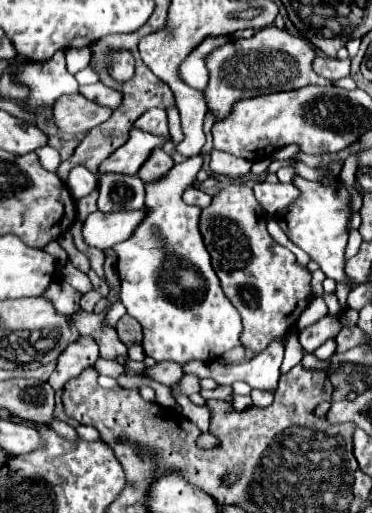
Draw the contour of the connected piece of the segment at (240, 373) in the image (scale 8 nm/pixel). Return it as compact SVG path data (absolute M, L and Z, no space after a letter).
M277 337L267 345L265 351L261 351L257 357L241 365L221 365L219 361L189 361L189 365L183 365L183 373L195 375L199 379L211 377L219 385L245 381L253 389L275 389L279 381L279 367L283 353L285 353L285 337Z

